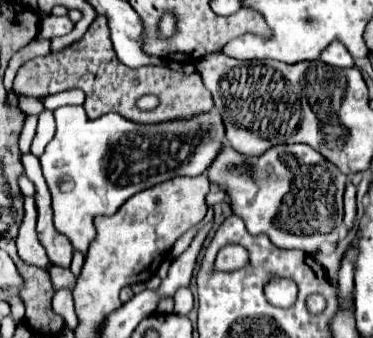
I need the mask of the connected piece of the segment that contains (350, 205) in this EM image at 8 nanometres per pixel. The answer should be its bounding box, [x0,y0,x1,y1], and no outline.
[345,183,357,229]

